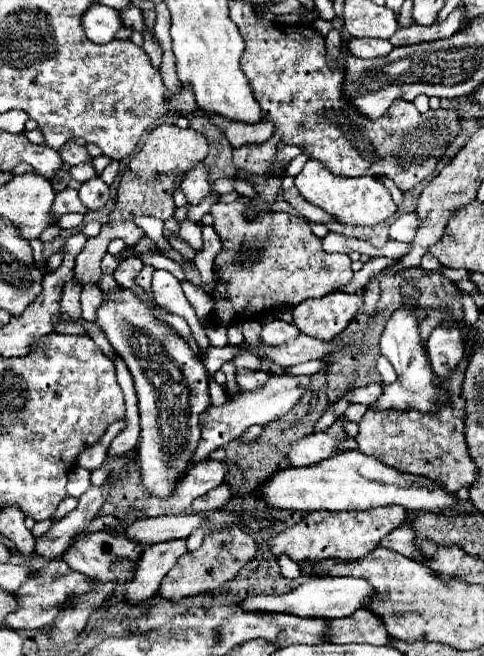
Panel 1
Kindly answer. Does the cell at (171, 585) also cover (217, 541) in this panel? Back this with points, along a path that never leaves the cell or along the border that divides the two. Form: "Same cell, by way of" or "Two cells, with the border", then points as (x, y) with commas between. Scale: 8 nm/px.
Same cell, by way of (175, 586)

